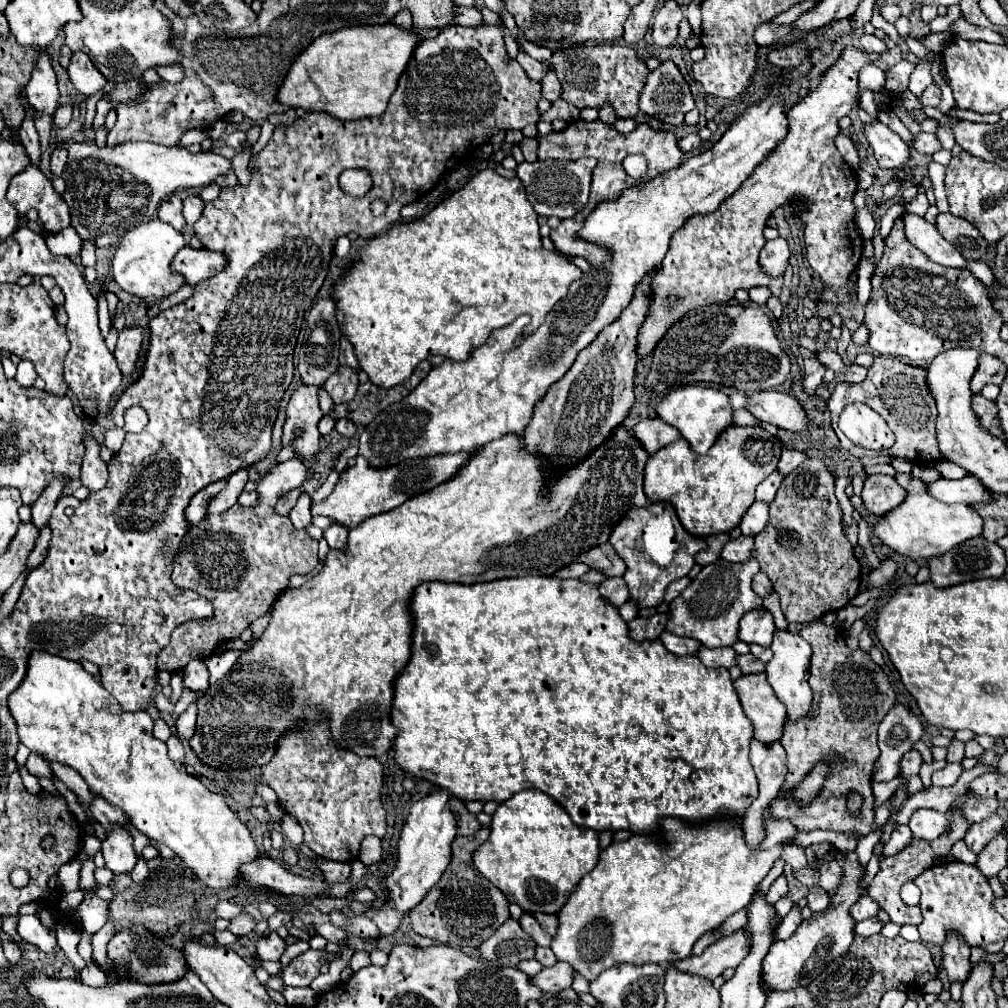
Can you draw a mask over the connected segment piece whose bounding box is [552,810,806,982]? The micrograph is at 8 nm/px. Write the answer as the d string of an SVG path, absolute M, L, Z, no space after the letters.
M768 810L766 838L756 850L746 848L742 828L734 828L730 820L726 824L722 820L718 824L706 824L706 828L682 828L678 820L666 820L662 828L666 828L666 842L654 844L646 836L632 836L604 848L596 868L578 882L566 904L558 910L558 932L552 938L552 952L588 982L596 980L602 970L614 964L666 964L688 958L694 942L702 934L720 926L730 914L746 908L752 892L776 858L784 858L794 870L806 866L804 848L788 844L796 828L786 820L772 820Z

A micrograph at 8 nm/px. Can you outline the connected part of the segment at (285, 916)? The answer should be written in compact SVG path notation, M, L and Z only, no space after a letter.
M278 910L272 918L268 918L268 928L270 930L278 930L280 926L288 924L292 920L292 914L290 912L284 912L284 910Z

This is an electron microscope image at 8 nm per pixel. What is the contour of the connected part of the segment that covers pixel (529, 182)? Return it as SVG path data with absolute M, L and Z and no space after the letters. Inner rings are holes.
M580 158L574 162L560 162L560 160L548 160L548 162L522 162L516 168L516 176L522 180L526 188L528 202L534 206L538 214L544 216L558 216L560 220L572 218L576 212L580 212L590 194L590 180L592 180L592 170L596 166L594 158Z

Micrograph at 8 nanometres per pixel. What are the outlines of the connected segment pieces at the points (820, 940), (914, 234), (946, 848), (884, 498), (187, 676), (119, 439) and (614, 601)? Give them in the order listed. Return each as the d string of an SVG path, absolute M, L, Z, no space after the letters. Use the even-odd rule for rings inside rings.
M840 852L838 864L844 870L844 882L842 882L842 888L832 896L832 904L824 912L816 912L816 914L812 914L810 920L802 922L798 926L798 930L794 932L794 936L790 936L790 940L774 942L770 946L770 952L762 960L762 982L766 984L766 988L770 992L808 986L822 972L822 968L826 968L826 964L830 964L830 960L836 960L838 956L842 956L842 952L846 952L846 948L850 946L854 924L856 924L850 916L850 906L860 896L866 894L866 890L860 888L864 870L858 864L856 854L852 854L852 852Z
M902 212L900 218L904 220L904 234L908 238L908 242L918 248L920 252L924 252L932 262L942 264L942 266L952 266L952 268L964 268L966 266L966 258L950 248L950 244L946 244L946 240L940 236L940 232L934 228L934 224L926 222L922 216L910 214L910 212Z
M954 812L950 816L950 832L946 836L942 836L942 840L934 840L934 842L916 842L912 840L910 846L906 846L902 852L890 856L890 858L882 858L880 860L880 870L878 874L874 876L874 880L870 882L870 888L868 888L868 896L874 898L880 908L884 908L888 914L890 914L890 920L898 926L904 926L904 924L914 924L918 926L922 922L922 916L920 916L920 908L918 906L906 906L902 900L900 900L900 888L902 884L914 880L918 874L922 874L926 868L930 868L934 864L934 858L936 856L946 856L950 852L950 848L962 840L962 836L966 834L966 828L970 826L968 820L962 820L962 816L958 816L958 812Z
M870 474L864 480L862 504L868 512L876 516L890 512L890 508L896 508L904 498L906 498L906 490L900 488L892 476Z
M190 660L190 664L186 664L186 668L182 670L182 686L192 692L206 690L208 678L210 678L210 674L202 660Z
M112 426L112 428L108 428L108 432L106 432L106 436L104 436L104 444L116 454L116 452L120 450L122 442L124 442L124 436L126 436L126 432L124 432L122 428Z
M606 578L600 586L598 586L600 596L610 602L612 606L622 606L624 602L628 602L628 592L626 592L626 582L622 578Z

